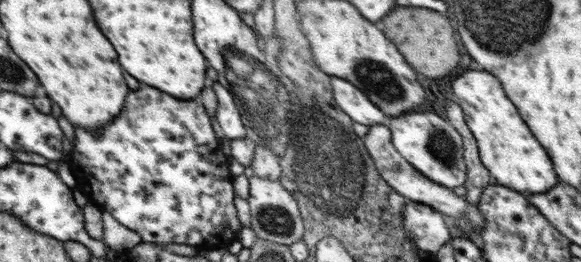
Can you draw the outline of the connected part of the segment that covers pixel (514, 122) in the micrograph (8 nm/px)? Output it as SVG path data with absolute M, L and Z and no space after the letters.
M466 71L452 83L457 104L463 109L465 123L470 128L478 149L479 159L498 185L508 187L522 195L540 195L559 183L552 161L544 147L530 133L516 107L504 95L500 81L486 71Z

